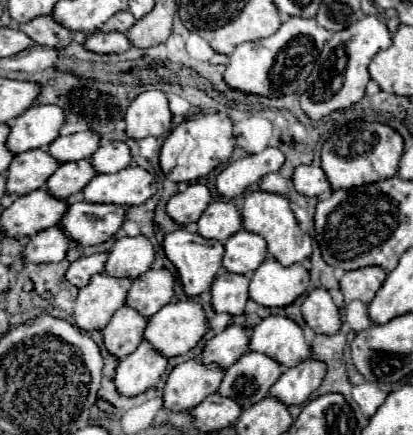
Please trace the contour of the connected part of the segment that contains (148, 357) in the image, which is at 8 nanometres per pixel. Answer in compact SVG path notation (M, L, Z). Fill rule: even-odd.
M142 341L132 355L120 359L114 381L122 395L134 397L154 387L160 381L166 367L168 359L162 353L158 353L148 341Z

